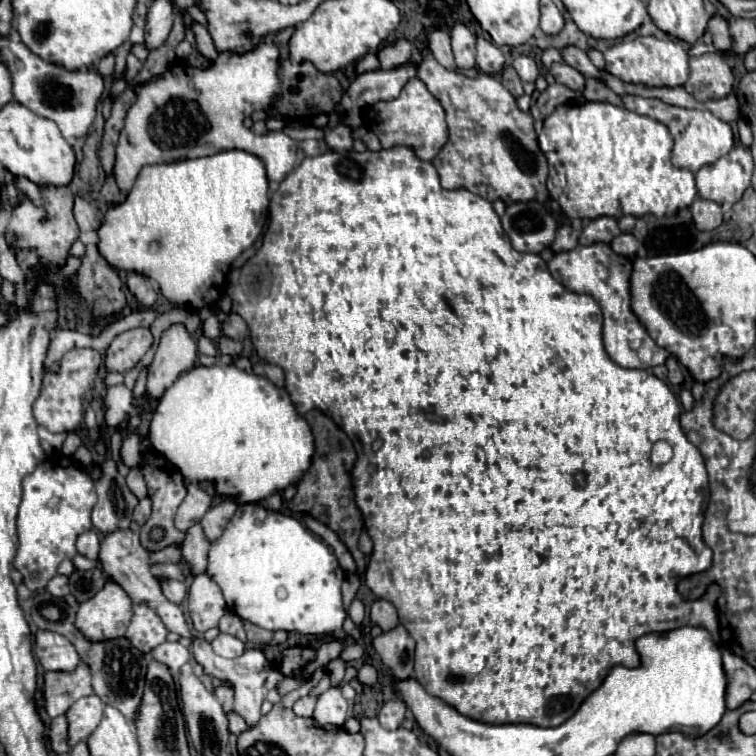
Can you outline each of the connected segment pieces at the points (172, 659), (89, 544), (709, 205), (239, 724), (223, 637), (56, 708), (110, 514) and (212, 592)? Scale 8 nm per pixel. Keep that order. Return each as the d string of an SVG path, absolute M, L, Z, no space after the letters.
M163 642L161 646L151 650L151 658L155 658L157 662L169 666L169 670L177 676L179 668L191 660L191 650L185 648L179 642Z
M87 530L85 534L81 534L77 538L77 550L81 556L85 558L91 558L91 560L97 560L99 556L99 546L101 546L101 540L99 540L99 532L95 530Z
M695 198L691 210L693 210L693 222L699 230L715 230L723 222L723 212L717 202Z
M227 712L227 720L229 720L229 732L233 732L233 734L241 734L243 730L247 730L245 720L243 720L237 712Z
M219 634L213 642L211 642L211 648L215 654L223 656L223 658L235 658L235 656L241 656L243 650L245 650L245 644L239 642L235 636L231 634Z
M79 664L73 672L45 672L45 710L51 718L65 714L79 698L93 694L91 672Z
M109 458L101 464L103 476L95 482L97 488L97 504L93 508L93 526L109 534L113 530L129 528L131 524L131 510L139 502L127 488L125 478L117 472L115 462Z
M199 574L193 578L187 596L187 608L191 622L199 634L205 634L209 628L215 628L221 616L227 612L221 588L207 574Z

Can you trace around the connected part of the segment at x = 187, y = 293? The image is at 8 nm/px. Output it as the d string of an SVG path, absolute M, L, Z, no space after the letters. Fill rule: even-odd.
M225 150L207 158L145 166L127 200L107 210L105 224L99 228L99 252L117 270L133 270L153 278L161 294L173 304L185 304L197 310L211 306L219 298L233 260L261 234L269 206L267 188L263 162L243 150ZM151 240L161 244L157 252L149 250Z

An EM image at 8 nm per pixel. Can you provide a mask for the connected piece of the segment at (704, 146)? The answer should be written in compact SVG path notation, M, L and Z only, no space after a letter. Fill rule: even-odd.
M623 96L625 108L637 112L637 114L645 114L661 124L665 124L673 136L673 152L671 152L671 162L677 168L687 168L691 172L697 172L701 166L705 164L713 164L715 160L719 160L721 156L725 156L731 148L733 148L733 130L727 122L719 120L717 116L713 116L709 110L685 110L685 108L677 108L677 106L669 106L657 100L657 98L641 98L641 96Z

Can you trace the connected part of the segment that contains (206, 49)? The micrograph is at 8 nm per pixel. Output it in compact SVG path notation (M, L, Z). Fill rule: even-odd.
M193 24L193 32L195 32L195 38L197 38L197 48L199 52L209 58L209 60L215 60L217 58L217 50L213 46L213 38L209 36L207 28L203 28L201 24Z

